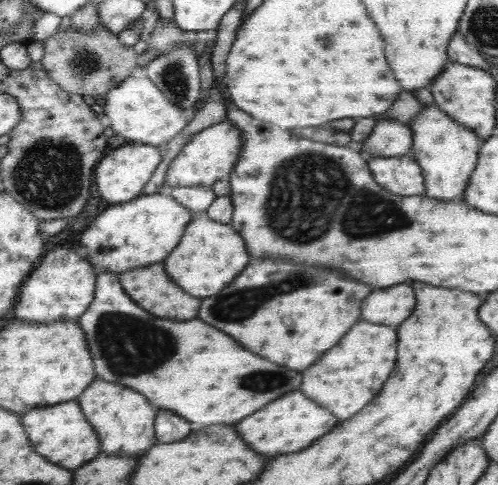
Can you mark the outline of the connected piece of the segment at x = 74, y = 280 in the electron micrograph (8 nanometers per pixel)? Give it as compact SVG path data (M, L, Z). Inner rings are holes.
M57 248L49 252L41 262L39 272L35 270L23 284L19 304L15 308L15 318L33 324L81 318L95 301L98 274L91 262L87 262L71 248Z

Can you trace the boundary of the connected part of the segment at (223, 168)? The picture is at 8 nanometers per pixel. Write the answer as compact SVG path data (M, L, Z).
M222 120L195 133L195 136L183 147L181 154L173 160L163 188L160 193L165 196L171 194L171 188L180 186L210 186L215 181L225 181L233 172L234 162L238 160L242 138L232 122Z

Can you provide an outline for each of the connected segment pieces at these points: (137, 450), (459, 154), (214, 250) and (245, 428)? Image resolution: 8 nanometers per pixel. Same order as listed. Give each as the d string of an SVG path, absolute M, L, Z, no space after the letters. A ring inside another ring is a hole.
M96 380L89 385L78 398L87 420L95 427L102 452L106 454L136 456L143 455L154 444L156 438L157 408L143 394L118 382Z
M433 103L421 109L408 124L412 132L409 155L419 165L424 182L424 195L440 201L462 201L469 174L475 168L481 140L469 129L449 118Z
M207 215L192 218L187 225L182 242L171 252L165 266L171 278L183 286L191 296L205 298L217 294L221 288L225 288L233 276L243 270L250 256L245 254L243 239L239 238L237 230L228 224L215 222Z
M293 390L283 394L281 398L269 402L251 418L243 418L243 422L235 424L235 430L239 430L239 436L255 450L257 454L263 456L277 456L277 454L287 454L287 452L297 452L305 446L309 446L315 438L323 436L333 424L337 424L337 418L329 414L327 410L319 408L315 402L305 398L301 392Z

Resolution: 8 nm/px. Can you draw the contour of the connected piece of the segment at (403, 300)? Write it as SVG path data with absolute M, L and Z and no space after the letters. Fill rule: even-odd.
M405 284L379 288L363 298L361 319L395 328L399 322L403 322L409 316L413 302L415 302L413 292Z

